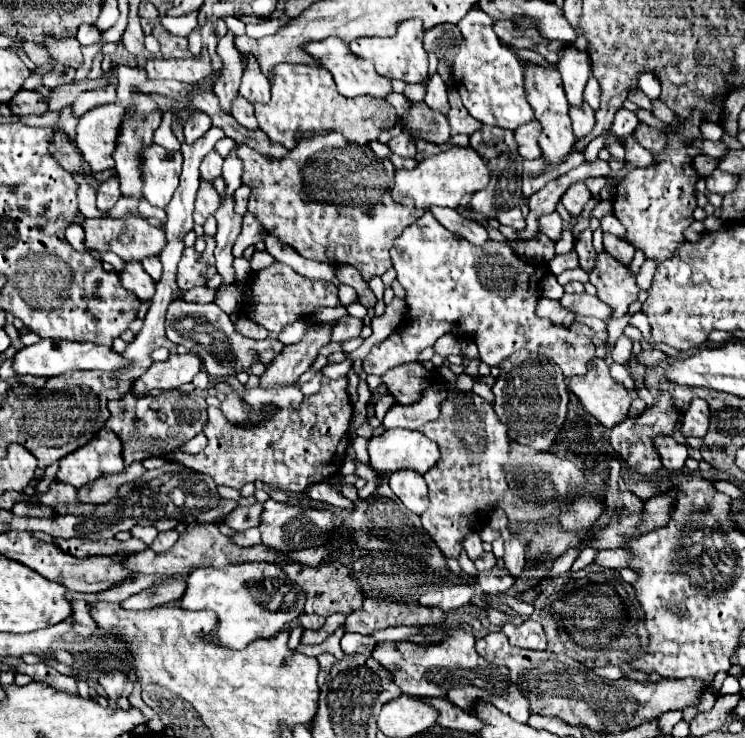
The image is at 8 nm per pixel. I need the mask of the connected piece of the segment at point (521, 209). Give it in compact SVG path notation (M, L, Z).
M519 204L519 206L515 206L513 210L501 212L501 214L497 216L497 220L499 220L501 224L505 224L505 226L515 228L515 230L523 230L523 228L525 228L525 218L527 218L527 214L529 214L527 204Z

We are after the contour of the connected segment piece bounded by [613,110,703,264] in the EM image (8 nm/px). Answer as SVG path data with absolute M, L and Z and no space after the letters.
M693 110L693 116L685 120L683 128L677 130L679 136L667 136L665 152L655 156L657 166L645 170L629 172L619 184L613 196L613 214L625 226L625 240L635 246L635 250L643 250L647 260L655 260L661 264L669 260L675 250L685 242L683 232L693 222L695 202L695 178L697 172L691 168L693 156L699 154L693 146L685 146L685 140L701 138L699 124L703 122L703 112Z

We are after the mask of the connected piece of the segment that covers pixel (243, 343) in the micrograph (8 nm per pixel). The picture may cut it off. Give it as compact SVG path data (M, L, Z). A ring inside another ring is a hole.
M181 298L171 302L169 306L165 330L171 342L183 344L191 354L195 354L201 360L205 372L211 378L237 376L239 372L247 372L249 366L255 362L269 366L285 348L279 340L273 340L273 338L253 340L235 332L233 320L217 304L187 304Z

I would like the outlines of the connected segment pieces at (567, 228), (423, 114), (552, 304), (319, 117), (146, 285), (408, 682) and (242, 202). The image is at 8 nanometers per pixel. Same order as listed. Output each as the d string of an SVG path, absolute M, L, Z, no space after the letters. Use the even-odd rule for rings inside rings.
M571 215L572 221L569 224L564 225L561 238L555 245L556 255L565 254L574 248L573 228L576 225L576 216Z
M412 102L411 109L405 118L401 118L401 124L419 138L425 138L431 144L443 146L449 142L451 138L451 130L449 130L449 122L445 116L441 116L439 112L433 112L431 108L427 108L424 102Z
M545 296L539 298L539 302L537 302L537 316L539 318L549 318L551 322L561 324L565 328L569 328L573 324L573 320L575 320L575 314L571 314L567 310L561 310L555 300L549 300Z
M277 64L275 78L271 80L269 104L255 106L255 118L259 128L271 142L279 142L293 150L297 140L307 134L339 132L349 142L369 144L379 138L379 132L397 124L395 108L387 100L373 100L373 96L345 98L337 92L335 80L325 68L305 64Z
M127 262L127 268L119 276L123 280L121 284L127 290L135 292L141 298L141 302L145 302L147 306L151 306L151 298L155 294L155 282L149 278L149 274L143 272L143 268L141 268L139 262Z
M453 630L441 644L433 646L419 646L413 642L379 642L371 656L391 672L393 682L409 696L447 698L463 710L471 710L473 700L481 698L501 712L511 714L517 722L527 722L529 718L529 702L509 680L509 670L483 660L475 652L473 634L467 630Z
M239 186L233 194L233 206L237 216L243 216L247 212L247 200L249 200L249 186Z

